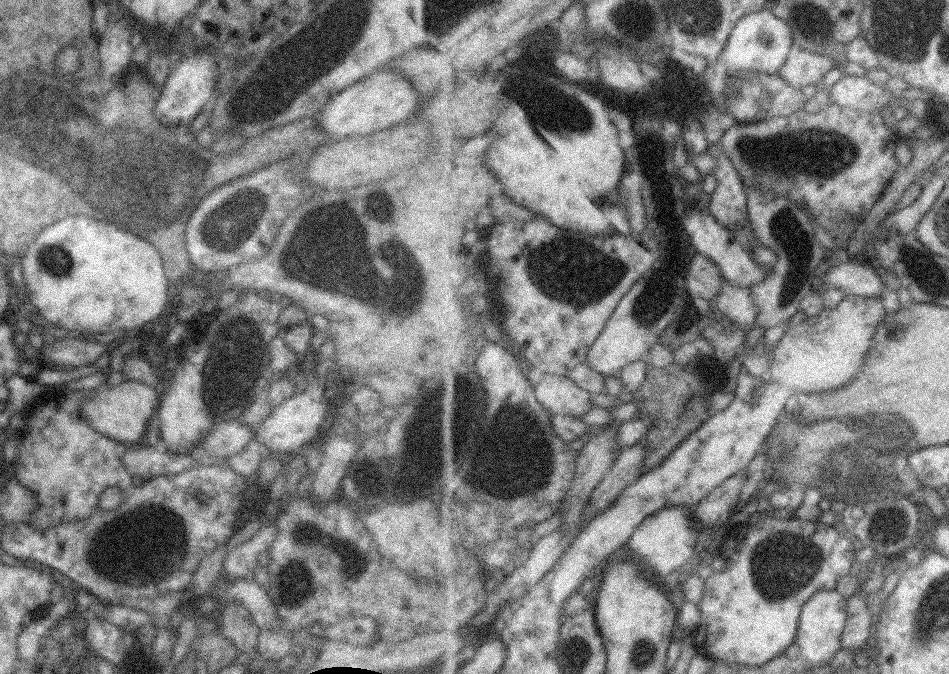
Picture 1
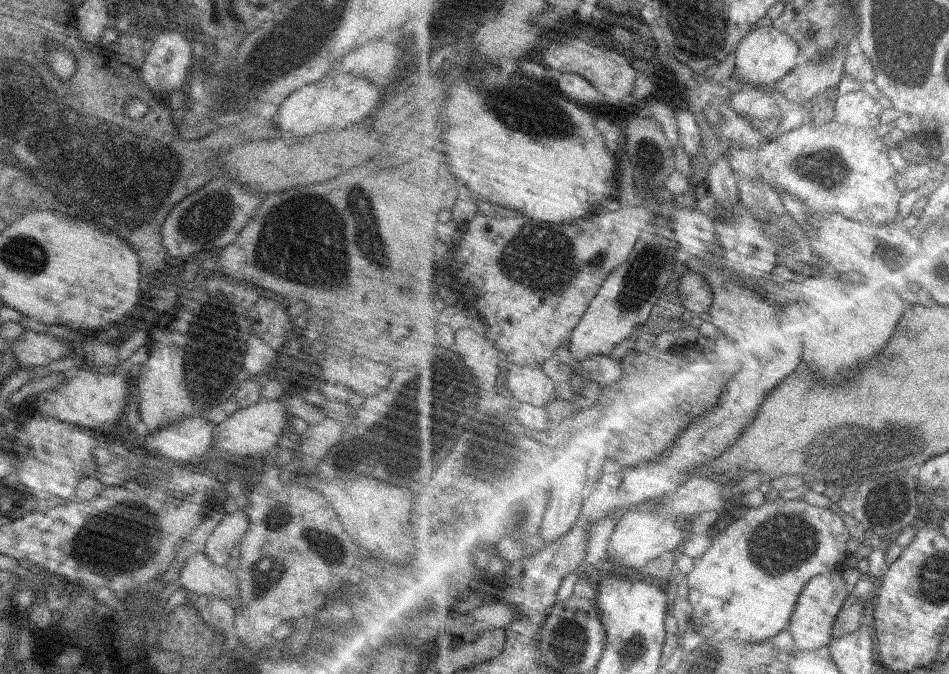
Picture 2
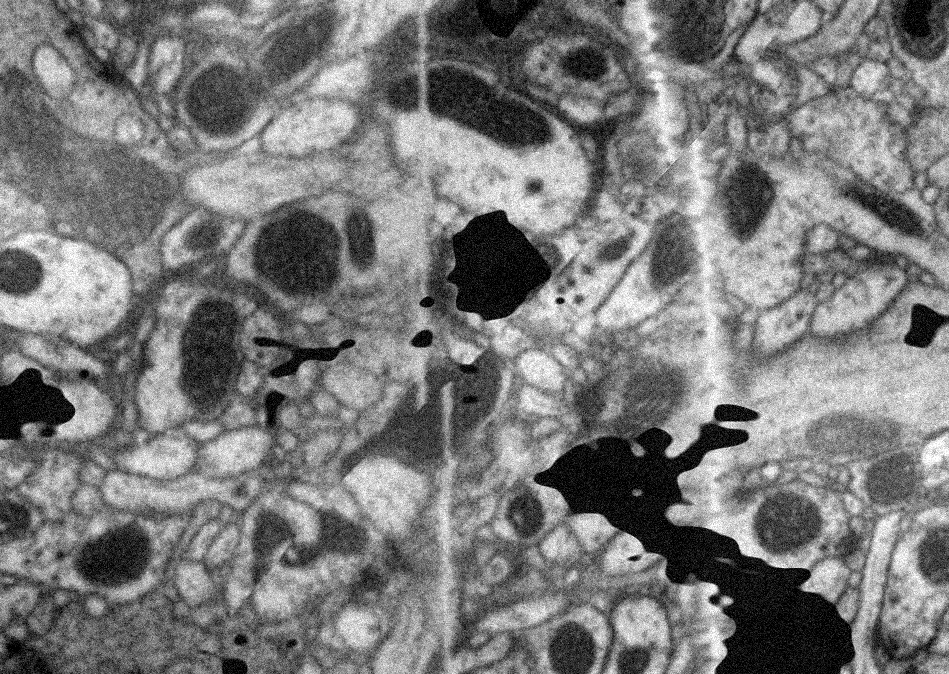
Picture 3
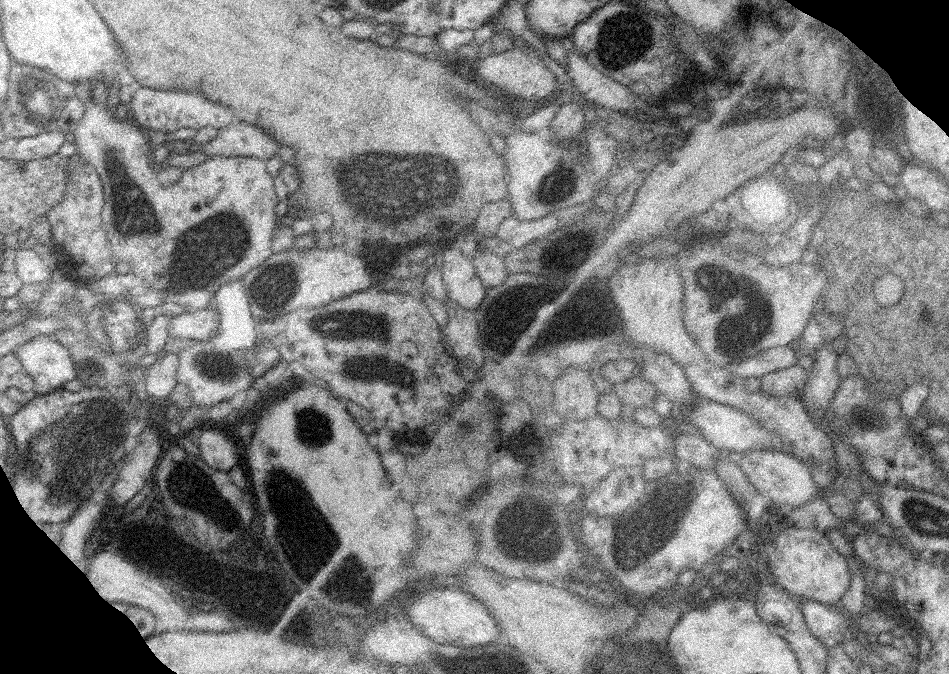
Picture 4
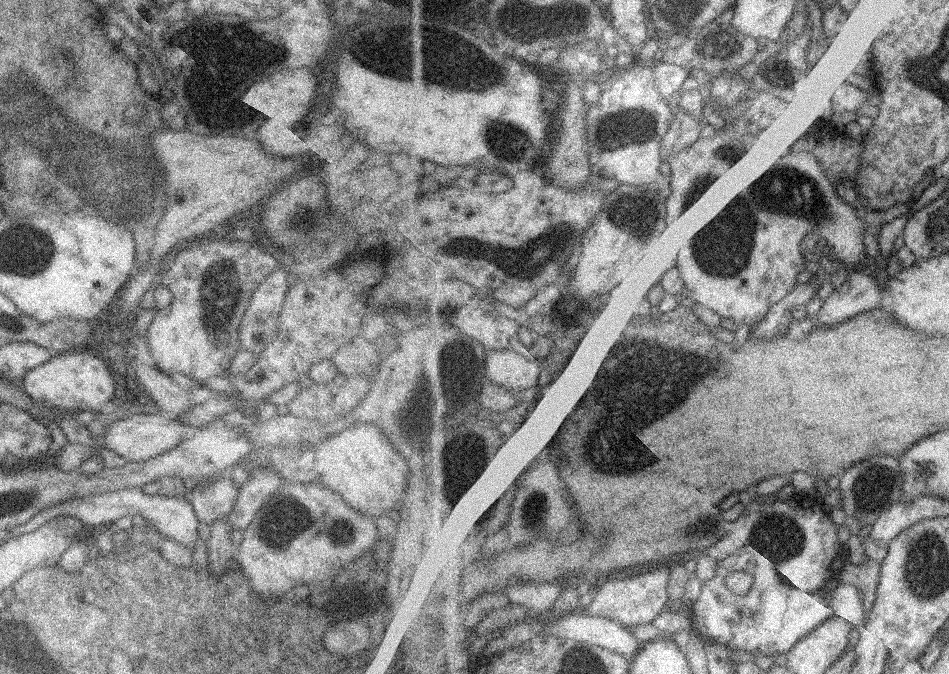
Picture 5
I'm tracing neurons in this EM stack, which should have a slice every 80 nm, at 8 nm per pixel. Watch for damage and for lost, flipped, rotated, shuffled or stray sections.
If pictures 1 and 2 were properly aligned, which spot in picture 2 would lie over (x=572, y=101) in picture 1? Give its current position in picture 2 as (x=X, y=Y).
(x=576, y=119)

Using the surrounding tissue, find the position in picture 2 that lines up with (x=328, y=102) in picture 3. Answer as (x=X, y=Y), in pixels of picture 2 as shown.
(x=330, y=84)

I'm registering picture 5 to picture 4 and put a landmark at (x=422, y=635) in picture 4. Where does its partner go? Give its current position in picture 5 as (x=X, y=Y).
(x=301, y=62)

